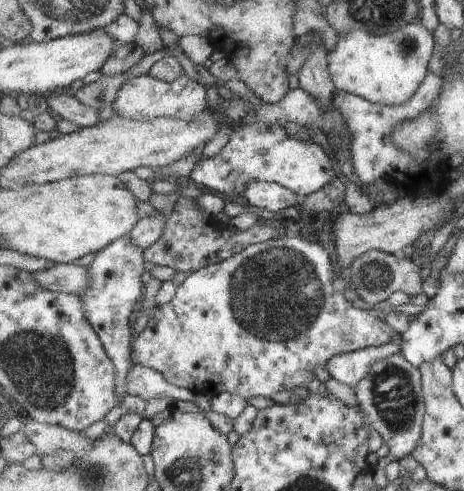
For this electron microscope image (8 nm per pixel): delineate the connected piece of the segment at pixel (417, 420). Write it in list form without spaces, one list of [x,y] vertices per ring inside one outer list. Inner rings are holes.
[[[401,352],[383,357],[373,363],[371,372],[354,388],[357,403],[367,414],[372,427],[378,432],[383,444],[389,448],[393,461],[401,462],[412,455],[422,439],[427,408],[422,387],[422,372]]]

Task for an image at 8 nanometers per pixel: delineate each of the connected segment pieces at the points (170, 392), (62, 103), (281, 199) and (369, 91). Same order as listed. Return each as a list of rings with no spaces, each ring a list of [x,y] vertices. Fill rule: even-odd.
[[[139,364],[131,369],[125,390],[129,395],[139,396],[147,404],[153,398],[175,399],[183,394],[180,389],[167,382],[160,372]]]
[[[55,92],[44,98],[46,108],[53,110],[62,119],[73,122],[73,124],[79,124],[82,129],[95,126],[101,122],[99,111],[83,104],[74,95]]]
[[[255,179],[247,186],[244,197],[251,206],[266,209],[271,214],[282,212],[289,207],[294,208],[301,200],[300,196],[283,185]]]
[[[420,21],[401,26],[383,36],[349,30],[339,37],[335,50],[328,54],[329,72],[338,90],[363,97],[383,106],[401,106],[411,100],[430,71],[436,39]]]

